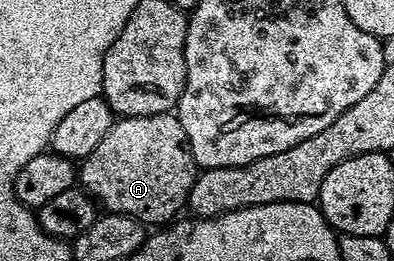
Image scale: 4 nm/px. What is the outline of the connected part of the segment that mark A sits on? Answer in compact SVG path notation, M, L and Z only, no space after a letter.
M174 113L119 118L112 129L104 133L100 145L96 145L96 149L92 149L92 153L88 153L80 163L81 186L109 214L127 215L147 225L169 224L179 214L177 211L187 206L195 174L196 164L190 152L188 137L184 133L184 125L180 125Z

